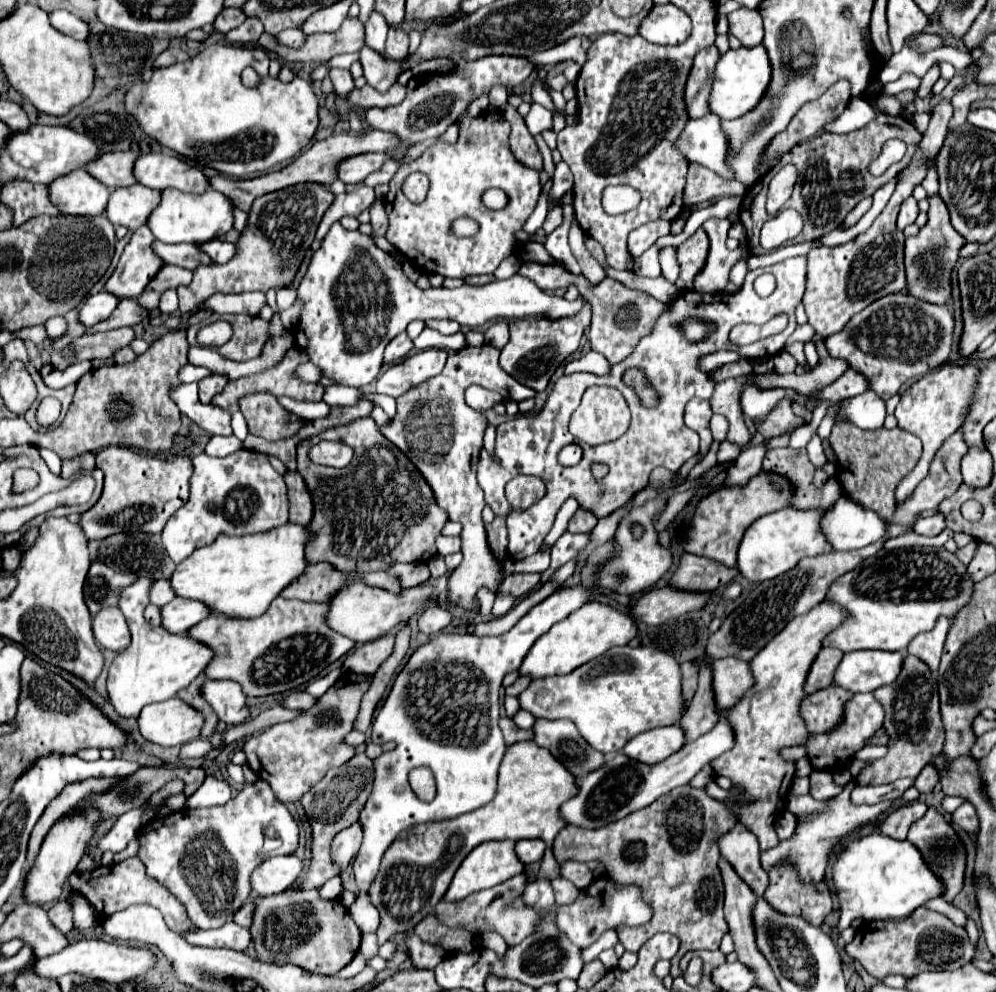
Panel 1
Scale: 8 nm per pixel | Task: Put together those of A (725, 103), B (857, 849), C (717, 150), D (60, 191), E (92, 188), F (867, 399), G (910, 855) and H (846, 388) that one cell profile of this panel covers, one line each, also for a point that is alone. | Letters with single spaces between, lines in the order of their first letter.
A
B G
C
D E
F
H

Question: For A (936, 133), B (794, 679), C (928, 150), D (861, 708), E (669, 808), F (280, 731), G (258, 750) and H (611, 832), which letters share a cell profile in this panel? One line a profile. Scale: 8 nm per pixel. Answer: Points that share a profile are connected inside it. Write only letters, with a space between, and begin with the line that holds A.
A C
B
D
E H
F G

